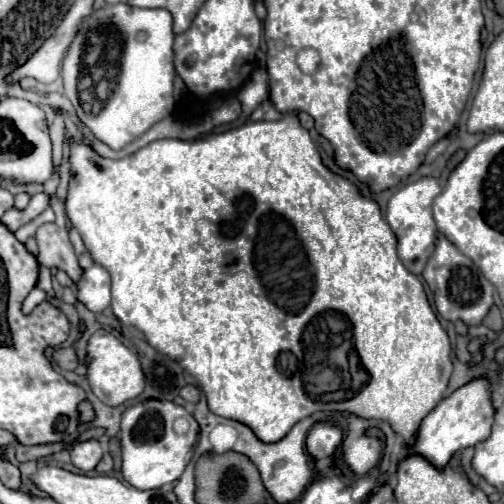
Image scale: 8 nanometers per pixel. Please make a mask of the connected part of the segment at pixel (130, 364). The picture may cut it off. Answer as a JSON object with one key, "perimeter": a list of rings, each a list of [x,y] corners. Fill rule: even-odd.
{"perimeter":[[[97,330],[87,346],[87,380],[91,384],[93,394],[109,404],[109,406],[119,406],[127,400],[133,400],[135,396],[139,396],[145,388],[145,376],[139,364],[139,358],[135,352],[131,352],[127,346],[123,346],[111,332],[107,330]]]}

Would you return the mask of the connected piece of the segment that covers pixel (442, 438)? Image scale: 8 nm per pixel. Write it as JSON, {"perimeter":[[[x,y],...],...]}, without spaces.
{"perimeter":[[[485,376],[473,378],[465,386],[457,388],[451,396],[443,398],[423,418],[423,422],[419,426],[417,440],[413,442],[411,448],[401,448],[397,458],[405,458],[409,454],[421,454],[431,464],[435,464],[437,468],[443,468],[455,452],[459,452],[459,450],[463,450],[467,446],[475,446],[477,442],[483,442],[491,434],[493,418],[495,418],[495,408],[493,408],[493,402],[491,402],[489,380]]]}

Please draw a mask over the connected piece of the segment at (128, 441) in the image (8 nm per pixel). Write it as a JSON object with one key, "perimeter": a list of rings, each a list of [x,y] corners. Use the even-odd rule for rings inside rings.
{"perimeter":[[[143,400],[135,406],[129,406],[121,418],[121,454],[123,454],[123,478],[139,488],[151,490],[163,484],[175,482],[189,460],[193,458],[197,440],[199,440],[199,424],[197,420],[179,404],[167,400]],[[177,418],[187,418],[189,430],[187,434],[175,434],[173,422]]]}

